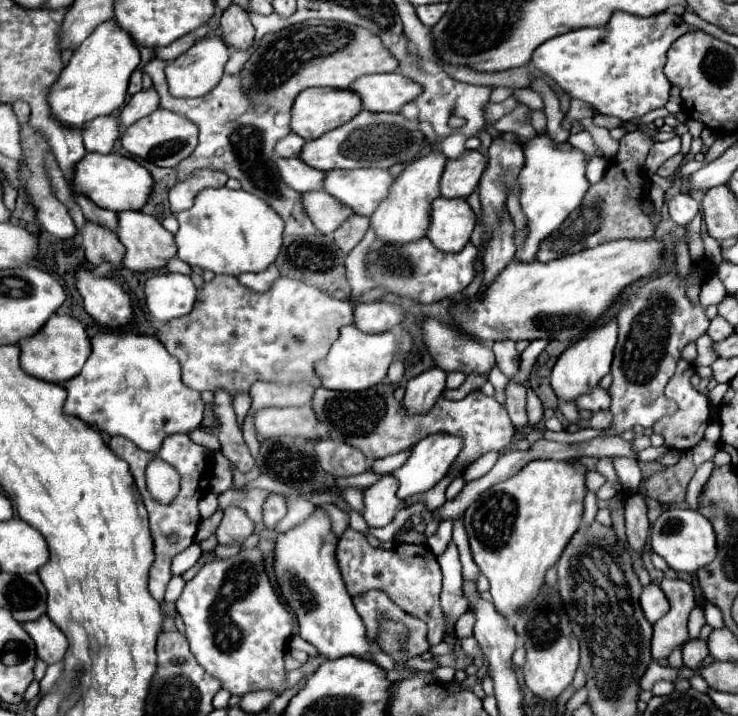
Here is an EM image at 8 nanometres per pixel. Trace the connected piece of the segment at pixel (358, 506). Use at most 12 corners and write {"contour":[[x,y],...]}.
{"contour":[[348,487],[342,495],[356,513],[362,513],[362,489]]}

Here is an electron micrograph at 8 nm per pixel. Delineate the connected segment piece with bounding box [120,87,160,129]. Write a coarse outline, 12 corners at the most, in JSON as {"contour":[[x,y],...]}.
{"contour":[[154,87],[132,95],[120,111],[124,129],[158,109]]}

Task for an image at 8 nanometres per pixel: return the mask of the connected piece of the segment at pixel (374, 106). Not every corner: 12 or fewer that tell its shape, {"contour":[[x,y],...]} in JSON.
{"contour":[[402,73],[364,75],[350,87],[366,111],[398,111],[422,93]]}

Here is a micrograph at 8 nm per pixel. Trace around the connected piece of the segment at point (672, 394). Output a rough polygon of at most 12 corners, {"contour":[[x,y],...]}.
{"contour":[[685,359],[666,385],[678,411],[652,429],[664,445],[688,451],[710,425],[710,403],[693,388]]}

